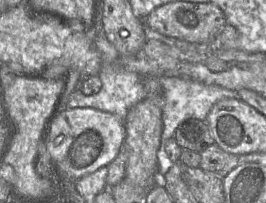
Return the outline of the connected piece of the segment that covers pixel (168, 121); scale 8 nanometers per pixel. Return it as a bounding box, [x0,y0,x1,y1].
[159,77,239,155]

